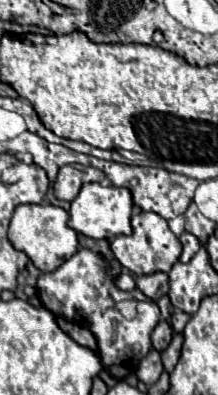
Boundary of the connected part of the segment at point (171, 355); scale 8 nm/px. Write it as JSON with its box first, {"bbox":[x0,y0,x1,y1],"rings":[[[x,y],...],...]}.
{"bbox":[162,334,182,372],"rings":[[[174,334],[170,346],[162,352],[162,364],[164,364],[166,372],[172,372],[180,358],[180,344],[182,344],[182,334]]]}

